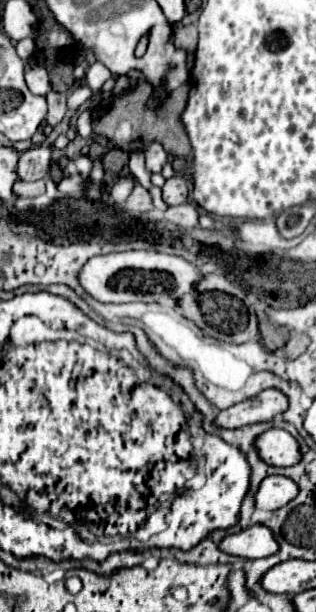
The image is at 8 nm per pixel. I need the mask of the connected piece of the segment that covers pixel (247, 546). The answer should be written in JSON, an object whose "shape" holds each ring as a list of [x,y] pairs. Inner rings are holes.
{"shape":[[[252,525],[242,529],[240,533],[226,535],[218,543],[218,549],[242,559],[260,559],[260,557],[274,555],[278,551],[278,543],[268,527]]]}

